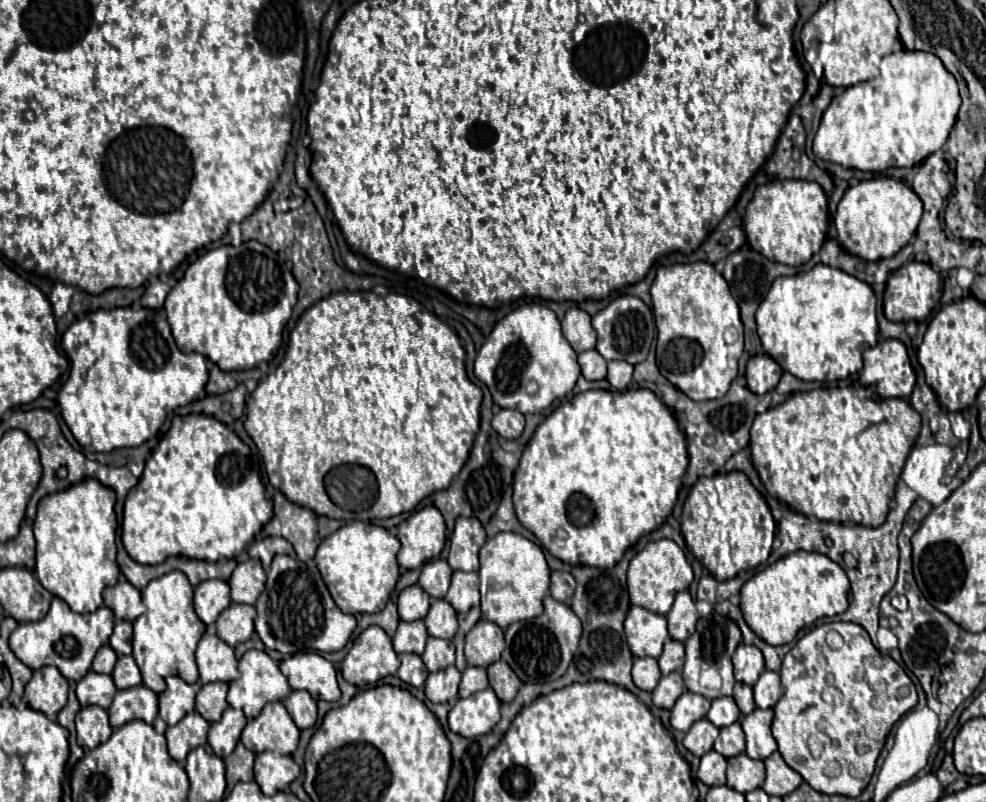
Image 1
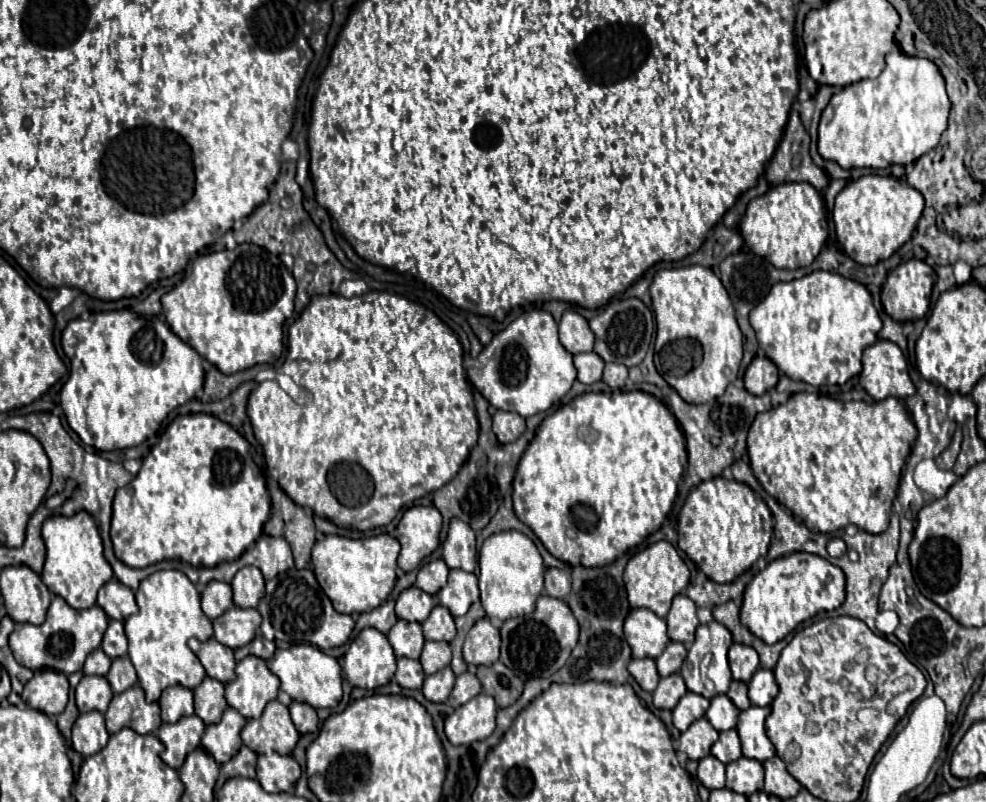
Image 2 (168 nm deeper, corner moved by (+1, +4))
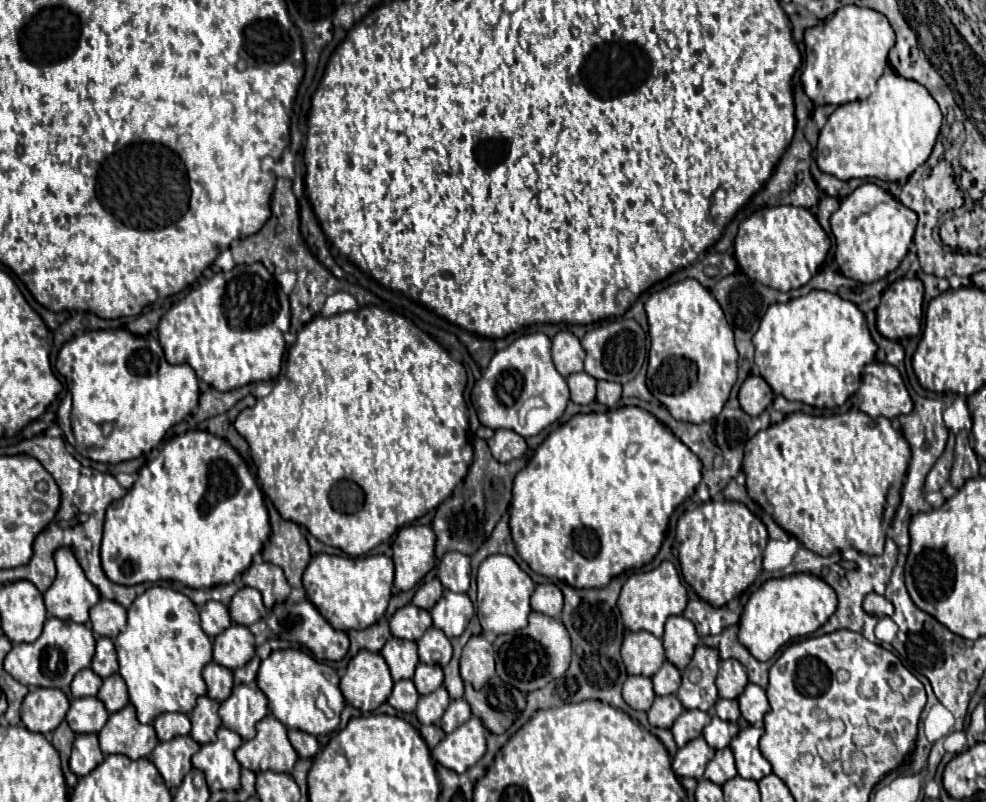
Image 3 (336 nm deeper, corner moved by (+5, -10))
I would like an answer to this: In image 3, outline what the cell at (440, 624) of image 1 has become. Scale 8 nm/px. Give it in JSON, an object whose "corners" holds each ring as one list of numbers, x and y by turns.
{"corners":[[430,627,418,641,418,657,426,665,448,665,452,657,450,639,436,627]]}

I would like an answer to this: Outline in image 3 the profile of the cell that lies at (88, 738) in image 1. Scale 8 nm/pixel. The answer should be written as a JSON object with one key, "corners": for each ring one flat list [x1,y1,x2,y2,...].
{"corners":[[78,735,72,745,70,771,78,777,84,777,92,769,96,769,102,761,104,761,104,755,98,747,98,737,96,735]]}

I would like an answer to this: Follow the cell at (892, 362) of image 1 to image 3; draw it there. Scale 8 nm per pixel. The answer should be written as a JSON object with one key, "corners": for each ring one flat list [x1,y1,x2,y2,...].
{"corners":[[870,363,862,371,856,403,868,417,894,419,912,411,912,399,900,377,900,371,886,363]]}

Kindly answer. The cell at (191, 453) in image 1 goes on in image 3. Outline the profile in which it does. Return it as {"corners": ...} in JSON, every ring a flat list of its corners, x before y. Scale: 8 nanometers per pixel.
{"corners":[[186,431,165,443,159,455,140,470,132,489,106,509,102,569,118,585,180,581,192,589,204,589,232,583,270,539,268,511,258,481,234,447,208,431]]}

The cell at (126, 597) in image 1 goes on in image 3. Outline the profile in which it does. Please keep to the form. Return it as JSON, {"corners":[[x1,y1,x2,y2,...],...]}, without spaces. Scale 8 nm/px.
{"corners":[[100,599,90,609,90,623,92,631,96,631,102,637,114,639,126,627,126,609,120,607,120,603]]}

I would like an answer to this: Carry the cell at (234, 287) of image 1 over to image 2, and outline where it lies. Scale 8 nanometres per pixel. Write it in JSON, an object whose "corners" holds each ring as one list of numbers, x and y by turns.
{"corners":[[242,243,234,251,202,255,190,275,162,295,162,311,168,327,206,361,230,375,262,363,276,363,282,355,284,321,294,311,296,281,284,263,254,243]]}

